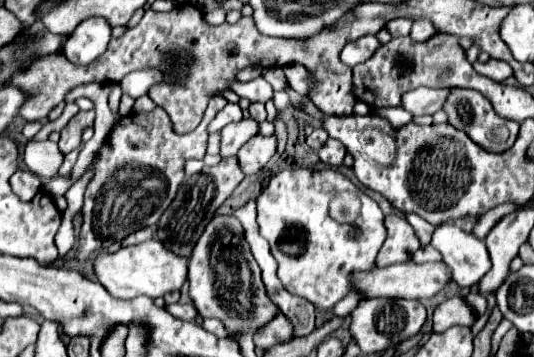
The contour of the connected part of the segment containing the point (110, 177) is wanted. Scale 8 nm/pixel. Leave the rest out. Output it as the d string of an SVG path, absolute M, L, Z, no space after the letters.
M217 95L211 99L203 123L191 133L179 135L169 125L169 115L157 107L149 113L135 113L113 125L95 167L95 175L85 191L83 227L79 235L77 259L87 261L97 251L107 249L113 243L111 227L139 229L141 225L155 225L165 209L177 195L177 189L185 177L185 163L189 159L203 159L207 149L207 123L213 115L227 105L227 99Z

